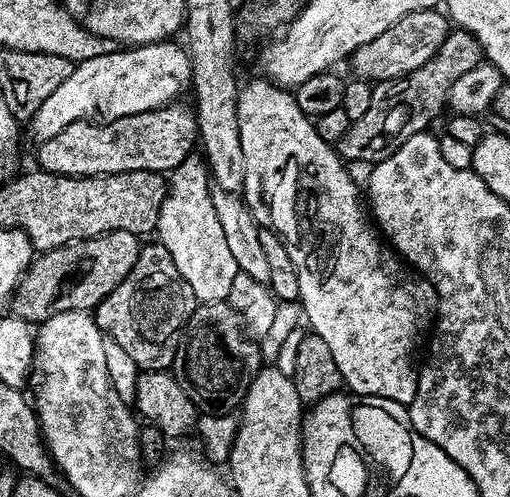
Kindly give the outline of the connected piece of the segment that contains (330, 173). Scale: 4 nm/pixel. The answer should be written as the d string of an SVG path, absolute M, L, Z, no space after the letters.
M258 77L255 83L250 83L247 87L245 84L238 92L238 120L240 121L240 145L244 145L244 165L246 166L242 186L246 206L249 207L254 220L259 225L265 225L269 230L276 232L286 244L288 257L292 257L292 265L296 265L296 277L300 277L298 299L300 304L302 303L302 311L306 314L307 321L310 322L309 330L315 335L324 337L328 349L332 349L332 361L336 361L336 366L340 369L343 384L353 394L375 395L408 405L416 397L420 374L419 364L418 367L414 364L414 358L417 357L421 347L423 350L424 340L436 319L438 309L436 289L424 277L416 277L415 272L403 262L398 252L384 242L383 236L368 218L368 207L364 202L363 192L362 195L358 192L361 191L359 184L354 183L352 177L349 176L349 169L342 156L328 141L320 137L315 120L302 112L300 105L287 88L280 87L265 77Z

